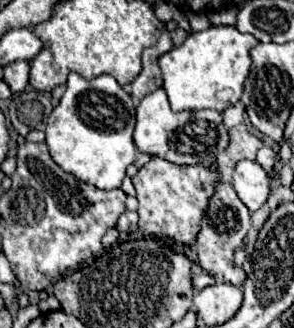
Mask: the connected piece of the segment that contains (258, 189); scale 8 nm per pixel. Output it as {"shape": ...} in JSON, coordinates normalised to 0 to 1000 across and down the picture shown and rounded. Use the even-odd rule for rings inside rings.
{"shape":[[[820,488],[793,524],[793,573],[847,646],[867,646],[915,598],[908,524],[861,488]]]}

